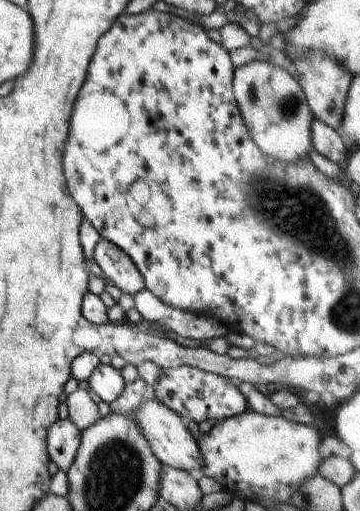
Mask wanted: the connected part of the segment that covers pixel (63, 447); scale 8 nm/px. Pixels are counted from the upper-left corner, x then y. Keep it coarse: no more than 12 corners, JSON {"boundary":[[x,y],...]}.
{"boundary":[[69,419],[49,428],[49,458],[67,472],[82,432]]}

